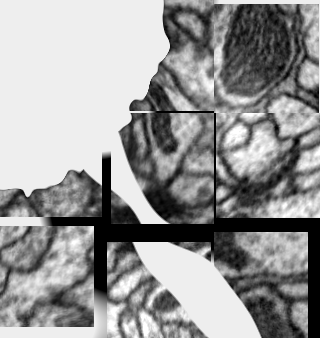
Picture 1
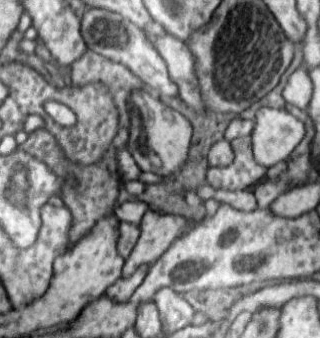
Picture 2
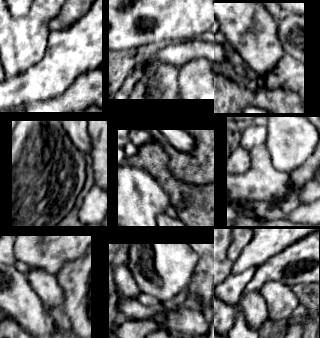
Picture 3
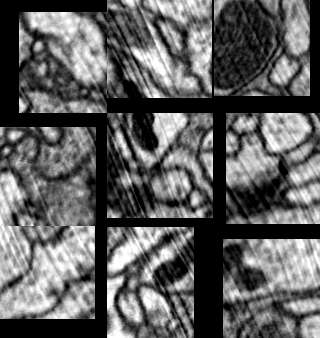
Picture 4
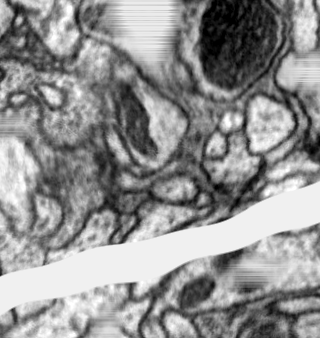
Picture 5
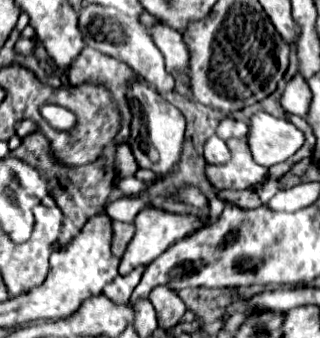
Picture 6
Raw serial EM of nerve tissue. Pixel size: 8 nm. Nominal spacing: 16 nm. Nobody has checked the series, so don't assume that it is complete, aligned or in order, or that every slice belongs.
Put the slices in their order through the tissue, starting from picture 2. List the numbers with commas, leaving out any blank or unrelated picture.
2, 6, 3, 5, 4, 1

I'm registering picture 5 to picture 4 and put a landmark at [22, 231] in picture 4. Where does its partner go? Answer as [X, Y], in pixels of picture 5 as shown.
[37, 243]

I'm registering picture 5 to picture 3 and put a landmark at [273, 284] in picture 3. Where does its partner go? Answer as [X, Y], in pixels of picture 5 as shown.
[174, 316]

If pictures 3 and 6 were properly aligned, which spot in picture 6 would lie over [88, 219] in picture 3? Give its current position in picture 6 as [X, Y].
[290, 109]

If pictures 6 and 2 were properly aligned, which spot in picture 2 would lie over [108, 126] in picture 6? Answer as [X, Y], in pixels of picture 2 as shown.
[104, 128]

